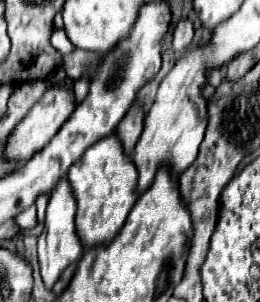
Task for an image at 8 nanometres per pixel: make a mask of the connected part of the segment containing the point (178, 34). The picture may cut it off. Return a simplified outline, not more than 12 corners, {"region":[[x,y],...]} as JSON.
{"region":[[185,18],[173,30],[173,50],[183,52],[193,40],[193,24]]}

